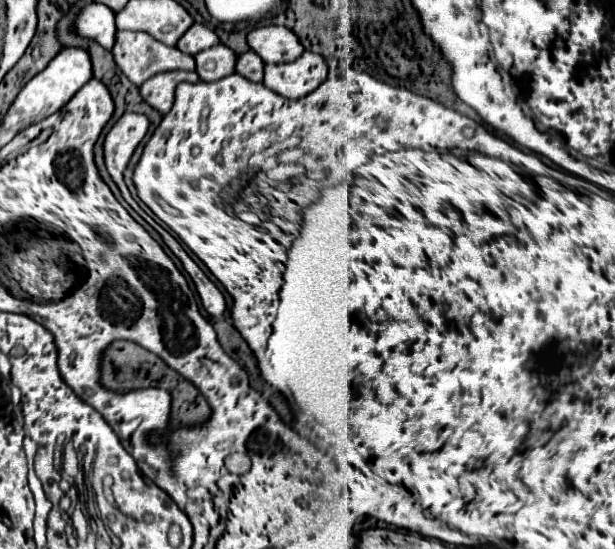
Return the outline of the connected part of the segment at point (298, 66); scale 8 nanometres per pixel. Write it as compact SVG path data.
M304 51L292 63L266 65L264 85L286 99L300 99L314 91L328 77L328 65L322 55Z

